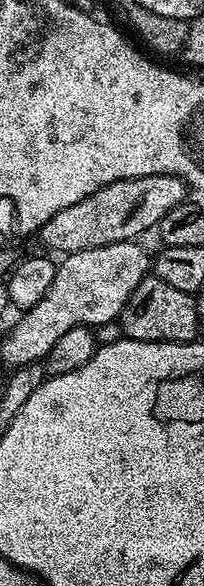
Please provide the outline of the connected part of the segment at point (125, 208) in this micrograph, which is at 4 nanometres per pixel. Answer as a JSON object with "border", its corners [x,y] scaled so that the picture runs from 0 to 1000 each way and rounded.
{"border":[[[730,299],[647,302],[608,309],[549,309],[510,323],[471,323],[412,343],[294,357],[255,377],[235,377],[176,396],[221,427],[304,428],[309,437],[392,432],[412,425],[490,425],[490,418],[569,418],[672,410],[716,392],[770,389],[775,379],[863,350],[917,345],[922,314],[858,299]]]}

